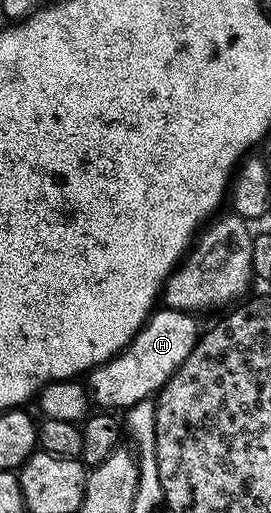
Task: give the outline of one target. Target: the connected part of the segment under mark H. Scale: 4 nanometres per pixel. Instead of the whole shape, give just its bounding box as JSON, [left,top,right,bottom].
[89,310,201,409]

